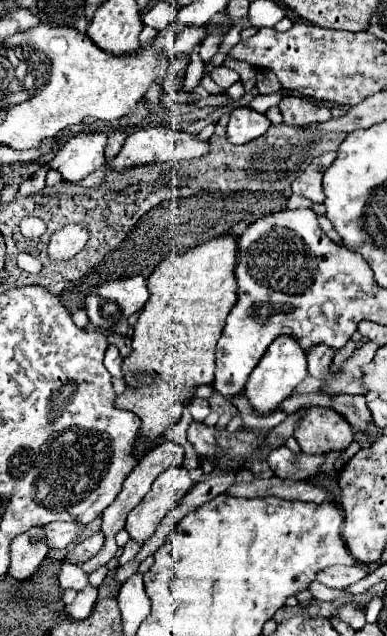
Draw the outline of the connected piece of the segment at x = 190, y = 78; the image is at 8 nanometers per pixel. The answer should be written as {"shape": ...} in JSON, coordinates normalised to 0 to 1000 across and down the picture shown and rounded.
{"shape":[[[517,69],[501,75],[496,85],[491,86],[491,101],[486,101],[486,119],[481,119],[481,132],[475,132],[475,142],[501,142],[512,135],[512,129],[527,121],[527,101],[517,94],[514,79]]]}

